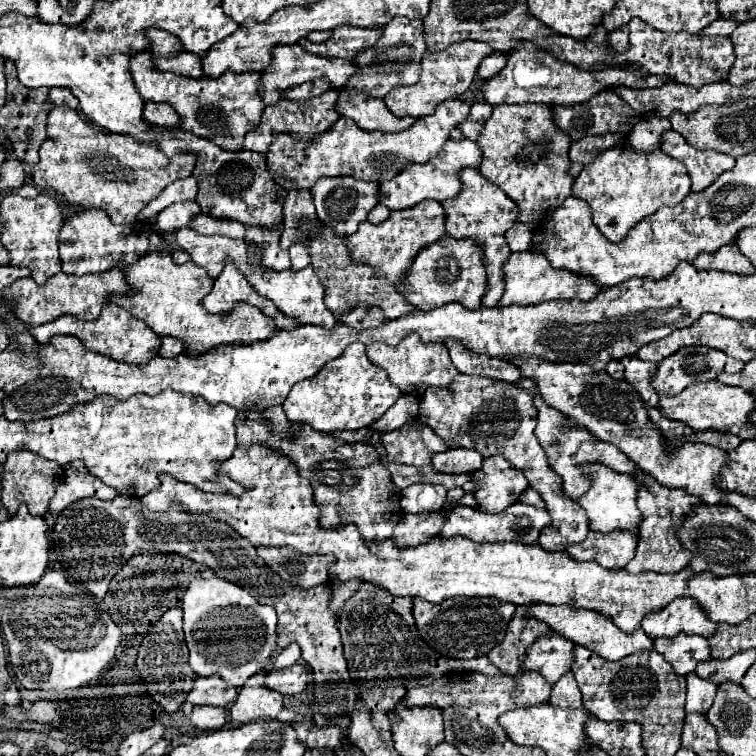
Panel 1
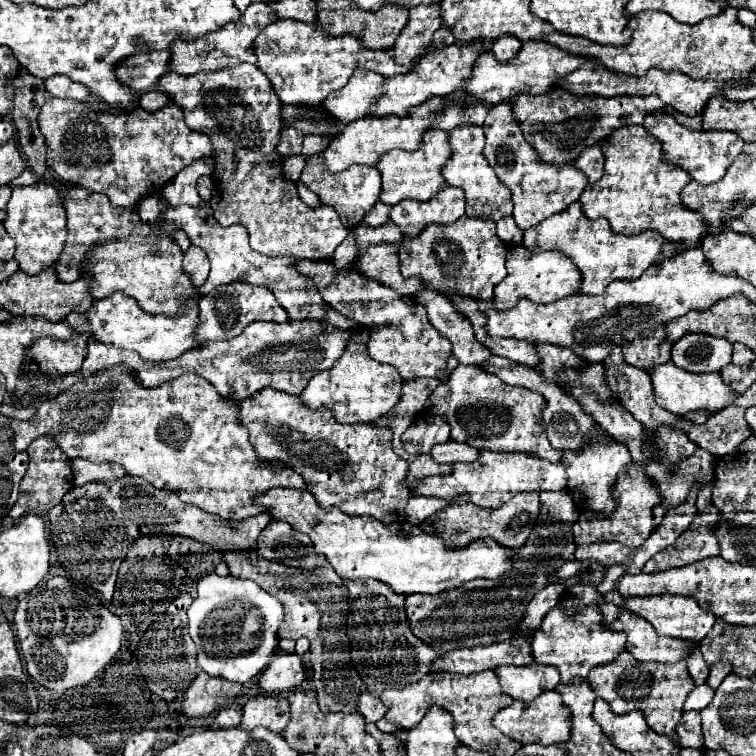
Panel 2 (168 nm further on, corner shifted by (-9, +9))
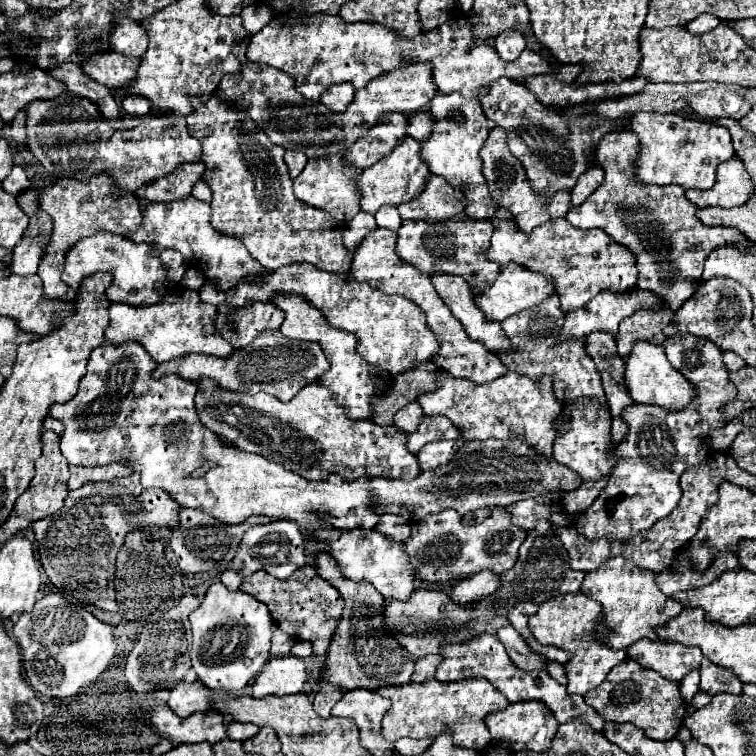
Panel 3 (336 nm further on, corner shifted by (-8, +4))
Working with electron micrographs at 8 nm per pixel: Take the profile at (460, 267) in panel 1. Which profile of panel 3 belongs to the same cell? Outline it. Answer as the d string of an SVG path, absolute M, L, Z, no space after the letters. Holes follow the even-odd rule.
M402 220L398 231L396 253L400 259L408 261L416 269L424 273L444 271L450 275L460 275L468 281L472 289L482 291L488 287L496 275L500 275L498 263L490 261L484 249L490 245L490 237L494 233L494 225L490 221L444 221L444 223L427 223L425 220Z

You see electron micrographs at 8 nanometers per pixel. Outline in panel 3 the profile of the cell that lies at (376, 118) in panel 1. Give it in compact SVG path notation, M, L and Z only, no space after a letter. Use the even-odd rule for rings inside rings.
M340 83L340 85L328 87L328 91L324 91L324 95L320 97L320 103L332 111L346 111L346 107L352 103L352 99L354 99L354 85Z

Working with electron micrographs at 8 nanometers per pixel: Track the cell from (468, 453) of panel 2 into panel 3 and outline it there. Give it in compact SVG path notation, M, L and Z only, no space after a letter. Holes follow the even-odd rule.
M434 441L426 443L420 453L416 453L422 469L436 469L438 465L448 463L458 449L458 441Z

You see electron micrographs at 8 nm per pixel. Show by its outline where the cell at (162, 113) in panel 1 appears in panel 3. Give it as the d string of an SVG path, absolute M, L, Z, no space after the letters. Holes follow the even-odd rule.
M126 95L124 101L122 101L122 107L128 115L148 115L150 113L150 105L148 105L148 99L144 97L138 97L138 95Z

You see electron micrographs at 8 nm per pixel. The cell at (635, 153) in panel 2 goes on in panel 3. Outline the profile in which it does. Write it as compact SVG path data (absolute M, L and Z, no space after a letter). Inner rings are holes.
M612 131L604 135L596 149L596 161L606 173L604 183L580 207L572 207L566 219L578 229L604 229L616 243L630 249L636 257L638 287L656 291L662 299L668 299L672 311L678 311L694 295L704 259L724 243L748 243L748 239L732 227L702 225L696 217L696 207L684 197L682 187L638 183L634 179L634 159L638 151L640 143L632 131Z

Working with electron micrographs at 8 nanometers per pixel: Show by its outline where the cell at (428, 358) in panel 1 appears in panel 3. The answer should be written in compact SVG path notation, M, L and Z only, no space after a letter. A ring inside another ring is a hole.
M294 263L284 265L276 271L264 271L264 275L256 279L256 283L248 279L248 283L240 283L240 287L234 287L228 293L216 291L216 287L212 287L212 279L206 279L202 289L198 291L204 303L220 305L226 301L238 307L246 307L256 301L272 303L274 293L294 293L304 297L310 305L322 311L322 315L332 327L350 331L358 337L356 351L362 355L362 359L392 375L398 375L410 369L412 365L428 361L440 349L440 343L436 341L434 333L426 327L426 317L422 309L410 299L404 299L400 295L386 295L370 287L368 283L352 279L352 275L320 271L310 263Z

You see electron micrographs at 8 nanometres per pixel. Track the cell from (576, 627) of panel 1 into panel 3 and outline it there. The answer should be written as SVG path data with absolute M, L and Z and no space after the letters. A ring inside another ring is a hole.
M640 639L628 649L628 653L642 667L648 667L660 673L664 679L676 683L680 683L686 673L700 669L702 661L700 647L686 647L680 643L650 641L650 639Z

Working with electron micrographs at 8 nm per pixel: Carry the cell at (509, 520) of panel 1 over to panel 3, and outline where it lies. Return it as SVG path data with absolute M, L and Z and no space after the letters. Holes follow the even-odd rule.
M496 507L488 519L470 521L468 525L456 511L442 511L440 515L426 515L420 523L412 523L412 535L404 543L404 551L410 557L416 577L440 587L482 569L490 569L494 573L512 569L518 559L518 547L524 539L524 531L510 523L508 511L502 507Z

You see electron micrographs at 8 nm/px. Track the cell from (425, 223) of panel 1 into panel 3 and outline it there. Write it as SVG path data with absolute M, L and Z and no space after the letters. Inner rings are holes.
M428 173L424 191L416 199L400 205L398 211L402 219L442 221L462 213L464 205L454 197L454 191L446 183L446 179L440 179L438 175Z

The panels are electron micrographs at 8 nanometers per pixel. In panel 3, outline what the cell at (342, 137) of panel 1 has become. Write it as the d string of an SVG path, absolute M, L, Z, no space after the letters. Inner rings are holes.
M402 113L382 115L382 121L374 125L366 137L358 139L346 153L344 163L356 169L368 169L376 161L392 153L396 143L406 137L408 119Z

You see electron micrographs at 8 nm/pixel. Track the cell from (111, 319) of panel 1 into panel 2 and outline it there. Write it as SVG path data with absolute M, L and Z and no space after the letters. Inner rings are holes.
M117 292L117 294L111 294L109 298L95 300L93 306L83 314L79 314L79 312L69 314L65 318L65 322L75 332L91 332L95 340L99 340L107 346L133 350L143 360L149 360L149 362L163 362L163 360L177 358L179 354L187 352L189 348L201 346L201 344L193 342L193 330L195 330L197 320L199 320L197 316L199 316L197 302L191 304L189 308L185 308L185 312L179 312L177 318L167 318L163 314L155 314L155 316L145 314L133 298Z

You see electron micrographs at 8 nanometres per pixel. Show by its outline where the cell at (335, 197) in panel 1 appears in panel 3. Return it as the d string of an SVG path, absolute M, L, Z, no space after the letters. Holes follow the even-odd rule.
M340 151L336 155L328 155L328 157L310 159L306 163L304 171L294 179L294 195L302 203L308 203L310 207L318 207L318 209L330 213L336 221L348 223L360 211L360 195L356 189L356 175L360 171L344 165L342 159L344 159L344 151Z

